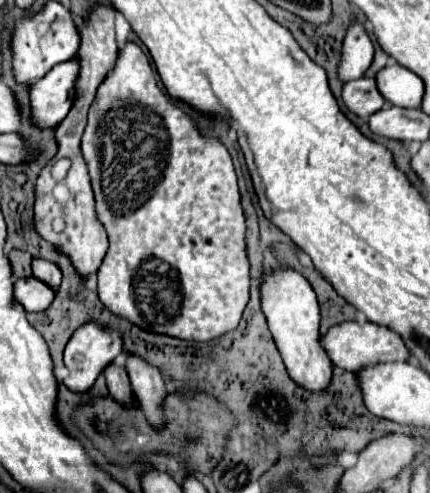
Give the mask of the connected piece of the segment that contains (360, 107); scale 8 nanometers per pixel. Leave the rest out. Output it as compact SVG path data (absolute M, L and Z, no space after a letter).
M358 78L346 82L342 90L342 100L348 110L360 118L368 118L386 106L386 100L380 94L374 78Z

